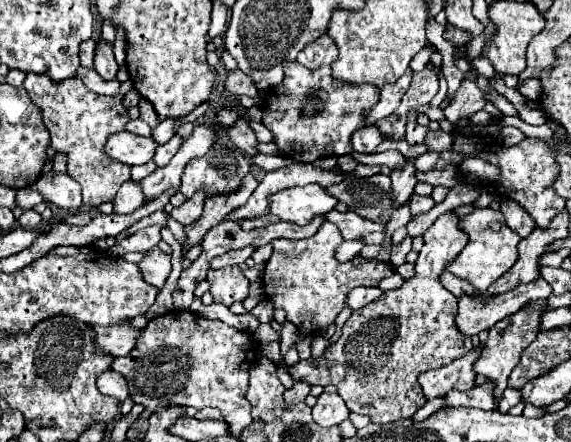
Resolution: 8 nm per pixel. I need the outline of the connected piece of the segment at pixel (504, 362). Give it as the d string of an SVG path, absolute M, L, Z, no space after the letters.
M541 298L541 300L535 300L531 302L529 306L525 306L523 310L515 312L513 316L509 318L503 318L499 320L491 330L489 330L489 340L485 344L485 350L481 352L481 358L475 362L475 372L477 374L485 374L489 380L497 382L497 402L501 398L501 390L507 388L507 378L511 374L511 370L517 366L519 362L519 354L525 346L529 346L529 342L533 342L533 338L539 334L541 330L541 316L547 308L547 300Z

